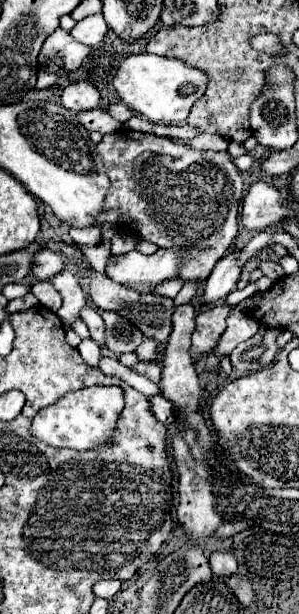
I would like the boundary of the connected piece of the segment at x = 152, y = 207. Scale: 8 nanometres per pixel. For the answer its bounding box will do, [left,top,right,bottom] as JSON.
[96,128,242,284]

